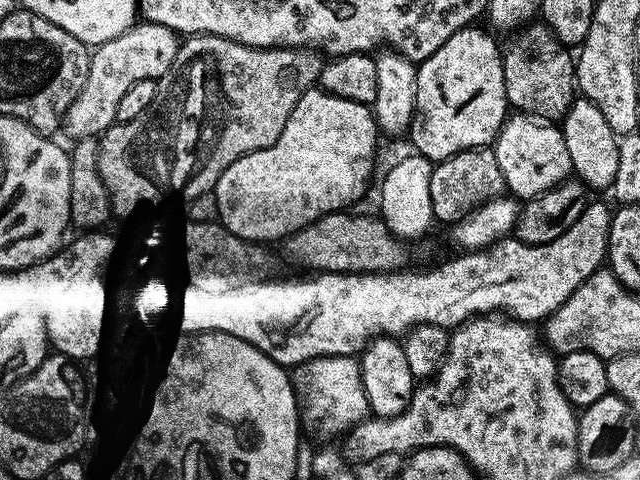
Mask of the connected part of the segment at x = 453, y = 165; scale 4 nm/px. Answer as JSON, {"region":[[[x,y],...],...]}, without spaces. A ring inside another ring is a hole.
{"region":[[[493,147],[469,148],[463,152],[457,152],[448,159],[439,160],[434,164],[430,183],[434,219],[439,225],[453,226],[506,191],[504,174],[500,174],[500,162],[496,162]]]}

